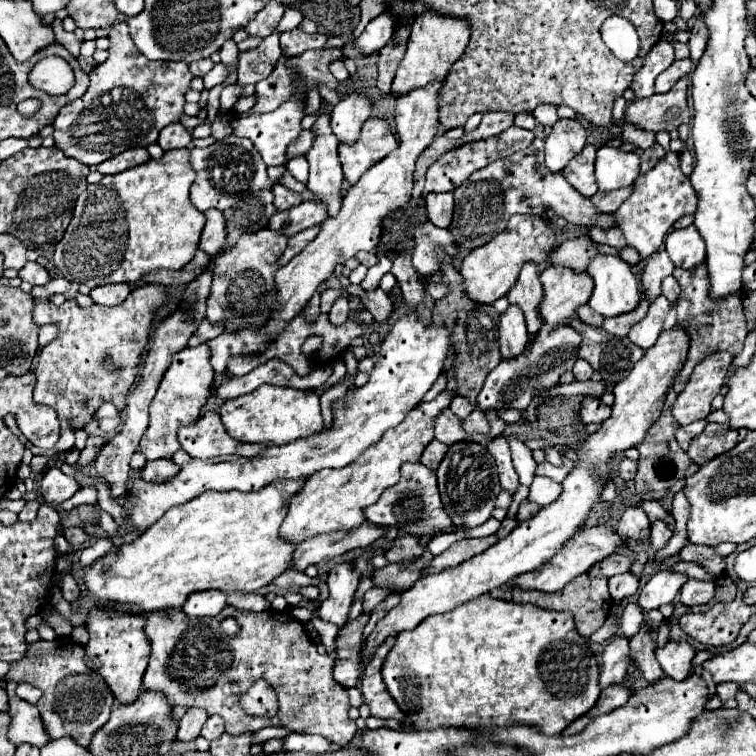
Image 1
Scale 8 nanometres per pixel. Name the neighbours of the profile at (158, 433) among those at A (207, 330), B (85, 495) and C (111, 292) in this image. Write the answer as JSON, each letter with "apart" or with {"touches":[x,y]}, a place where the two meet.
{"A":{"touches":[195,346]},"B":"apart","C":"apart"}

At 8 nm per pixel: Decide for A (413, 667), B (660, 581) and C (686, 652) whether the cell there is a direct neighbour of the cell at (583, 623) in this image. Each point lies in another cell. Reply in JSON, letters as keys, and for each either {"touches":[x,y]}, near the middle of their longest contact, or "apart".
{"A":{"touches":[554,610]},"B":"apart","C":"apart"}

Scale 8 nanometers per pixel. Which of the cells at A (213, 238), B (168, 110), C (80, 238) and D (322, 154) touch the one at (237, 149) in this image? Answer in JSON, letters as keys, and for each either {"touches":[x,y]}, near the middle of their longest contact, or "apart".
{"A":{"touches":[214,208]},"B":"apart","C":{"touches":[192,183]},"D":"apart"}

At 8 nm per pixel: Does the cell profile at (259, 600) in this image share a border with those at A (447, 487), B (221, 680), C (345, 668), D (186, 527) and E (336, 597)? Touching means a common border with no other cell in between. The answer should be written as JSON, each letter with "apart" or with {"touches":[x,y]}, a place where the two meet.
{"A":"apart","B":{"touches":[246,610]},"C":"apart","D":{"touches":[241,591]},"E":"apart"}

